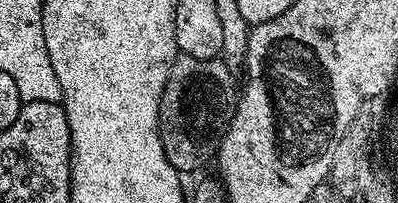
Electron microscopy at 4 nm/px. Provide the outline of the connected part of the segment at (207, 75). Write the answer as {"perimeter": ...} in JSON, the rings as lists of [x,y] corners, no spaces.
{"perimeter":[[[180,53],[172,61],[160,100],[160,138],[164,144],[166,159],[170,159],[177,173],[187,175],[215,158],[220,148],[220,140],[231,125],[238,106],[238,81],[236,85],[232,68],[223,59],[194,59],[185,53]]]}

